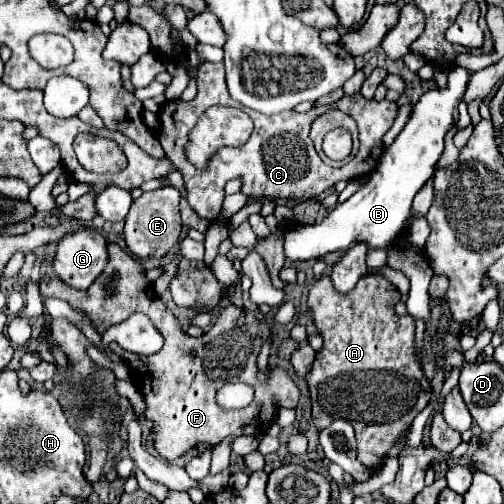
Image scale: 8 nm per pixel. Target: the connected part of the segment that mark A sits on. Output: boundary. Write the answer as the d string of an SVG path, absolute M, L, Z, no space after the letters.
M365 275L353 291L341 295L331 287L329 277L321 277L307 295L307 305L313 311L315 325L323 337L323 347L317 351L311 371L305 379L313 401L313 419L319 429L327 427L335 419L347 419L355 427L357 457L375 471L381 457L399 441L399 437L411 427L415 415L431 401L431 385L425 377L419 357L415 353L415 321L413 317L399 317L395 303L399 301L397 287L383 275Z

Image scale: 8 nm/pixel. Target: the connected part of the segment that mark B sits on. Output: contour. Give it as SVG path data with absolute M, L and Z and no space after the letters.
M453 67L449 71L447 87L431 89L421 95L413 105L411 117L397 139L383 151L379 165L371 173L369 183L365 183L353 197L331 209L331 213L313 225L295 225L285 235L285 259L307 261L319 259L333 251L345 251L355 241L367 241L372 248L388 249L399 233L403 231L407 219L411 217L411 201L415 193L433 175L433 167L443 153L443 137L459 119L459 103L463 101L463 91L469 83L471 71L465 67Z

